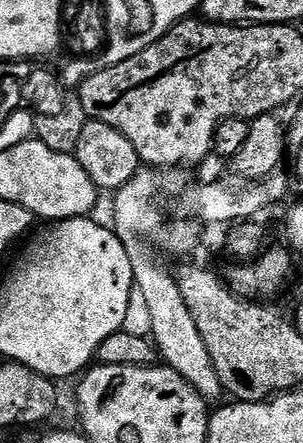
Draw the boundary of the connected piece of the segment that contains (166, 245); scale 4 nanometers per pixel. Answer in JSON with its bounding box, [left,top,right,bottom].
[112,169,224,401]

